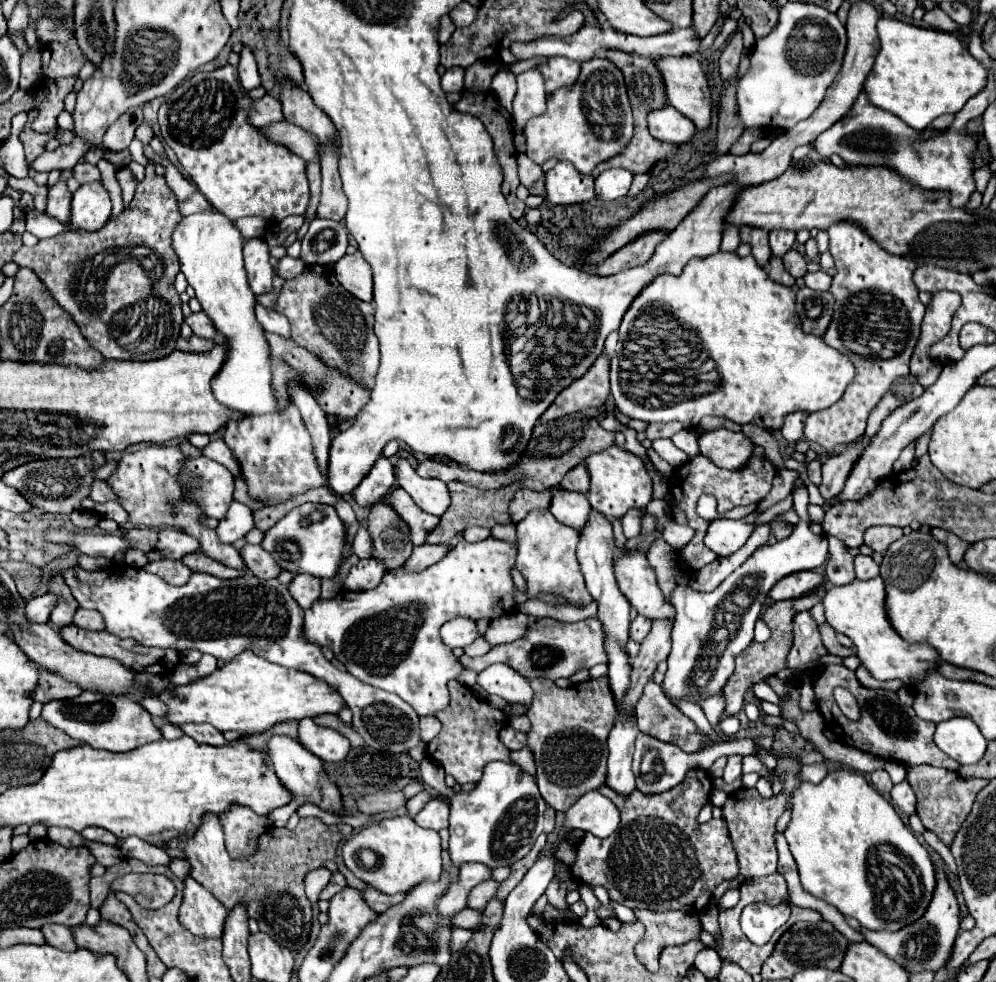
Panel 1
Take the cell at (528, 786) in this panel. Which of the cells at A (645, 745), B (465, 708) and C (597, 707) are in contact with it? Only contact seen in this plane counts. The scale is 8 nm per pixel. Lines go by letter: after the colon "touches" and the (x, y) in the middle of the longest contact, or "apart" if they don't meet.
A: apart
B: touches (488, 763)
C: touches (539, 791)

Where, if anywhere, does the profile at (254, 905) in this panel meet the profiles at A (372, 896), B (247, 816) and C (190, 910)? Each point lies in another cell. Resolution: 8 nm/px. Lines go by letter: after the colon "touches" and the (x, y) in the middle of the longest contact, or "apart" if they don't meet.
A: apart
B: touches (242, 857)
C: touches (210, 893)

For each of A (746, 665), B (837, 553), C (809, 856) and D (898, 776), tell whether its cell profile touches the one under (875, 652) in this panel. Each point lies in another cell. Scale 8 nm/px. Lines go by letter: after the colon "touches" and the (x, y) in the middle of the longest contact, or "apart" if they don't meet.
A: touches (823, 594)
B: touches (843, 585)
C: apart
D: apart

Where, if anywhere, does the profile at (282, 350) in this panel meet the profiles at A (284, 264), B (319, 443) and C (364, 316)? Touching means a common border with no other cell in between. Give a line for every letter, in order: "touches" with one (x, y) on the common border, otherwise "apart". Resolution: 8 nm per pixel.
A: apart
B: touches (319, 404)
C: touches (328, 365)

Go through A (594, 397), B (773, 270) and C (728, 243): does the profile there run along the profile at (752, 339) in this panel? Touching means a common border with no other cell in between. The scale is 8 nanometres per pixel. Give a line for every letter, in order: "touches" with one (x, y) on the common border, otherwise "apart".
A: touches (609, 378)
B: touches (775, 281)
C: touches (726, 251)

